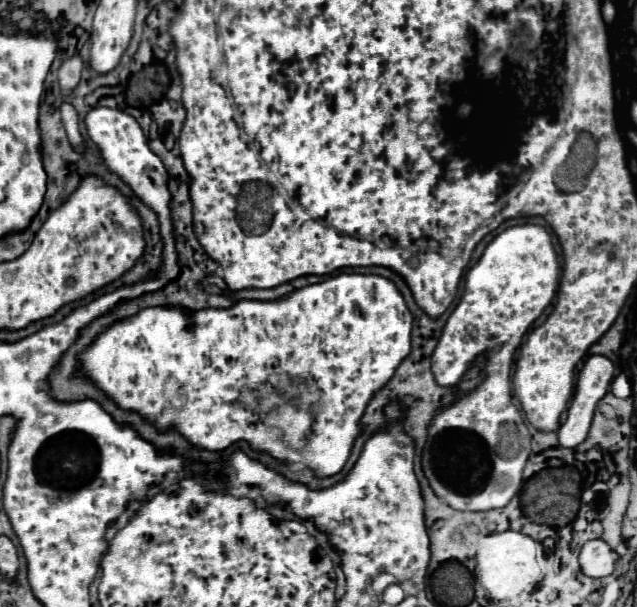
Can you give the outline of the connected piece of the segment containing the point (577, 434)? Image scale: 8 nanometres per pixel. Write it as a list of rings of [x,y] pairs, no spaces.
[[[591,356],[577,376],[577,390],[569,408],[569,418],[561,426],[561,446],[575,448],[587,434],[599,400],[609,392],[613,364],[605,356]]]

